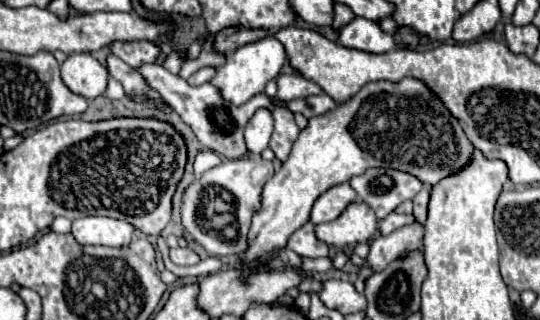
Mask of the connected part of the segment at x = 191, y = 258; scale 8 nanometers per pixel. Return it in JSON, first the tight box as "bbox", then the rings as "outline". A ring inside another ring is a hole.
{"bbox":[170,247,200,265],"outline":[[[176,247],[176,249],[170,249],[170,259],[172,263],[176,265],[196,265],[200,261],[200,255],[194,253],[190,247]]]}

